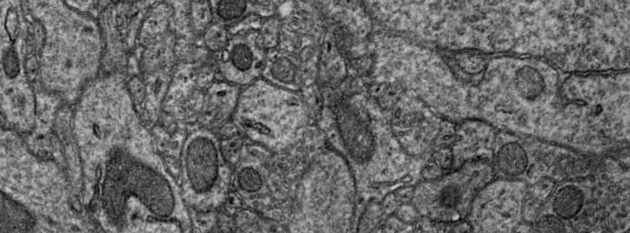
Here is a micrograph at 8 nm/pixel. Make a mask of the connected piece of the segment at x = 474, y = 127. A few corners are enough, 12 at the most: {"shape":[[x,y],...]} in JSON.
{"shape":[[482,120],[457,124],[450,170],[492,163],[497,132]]}

